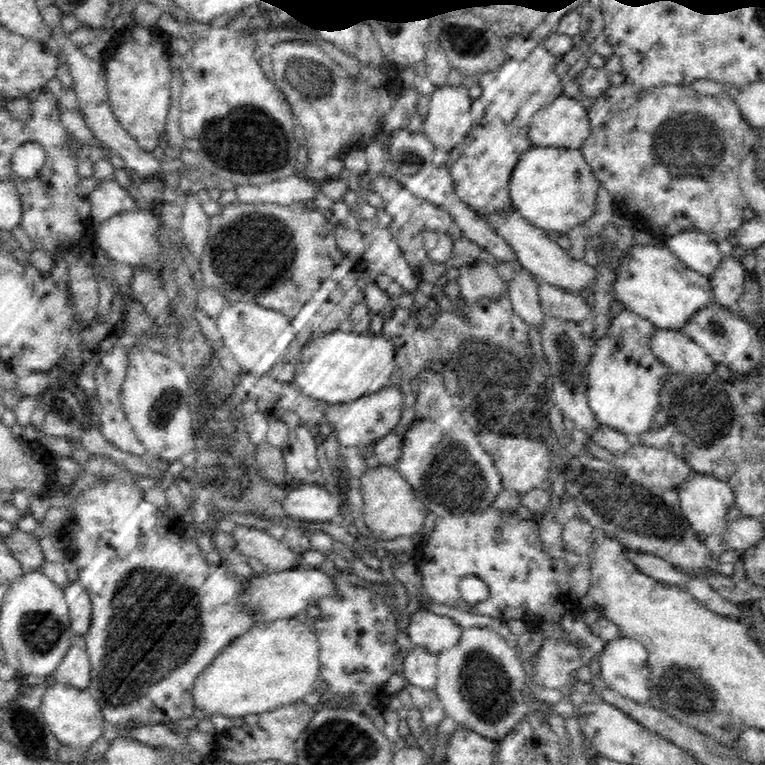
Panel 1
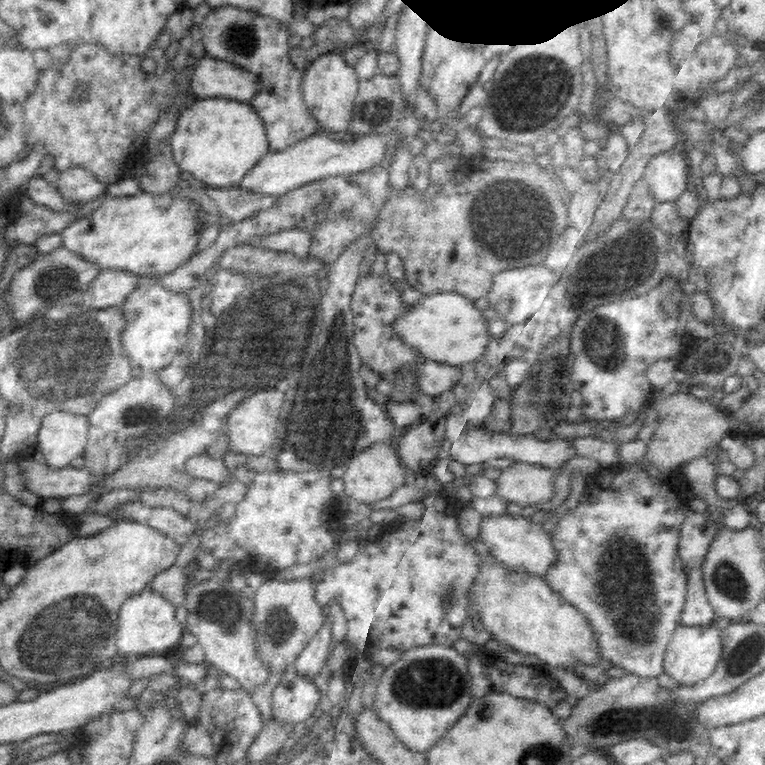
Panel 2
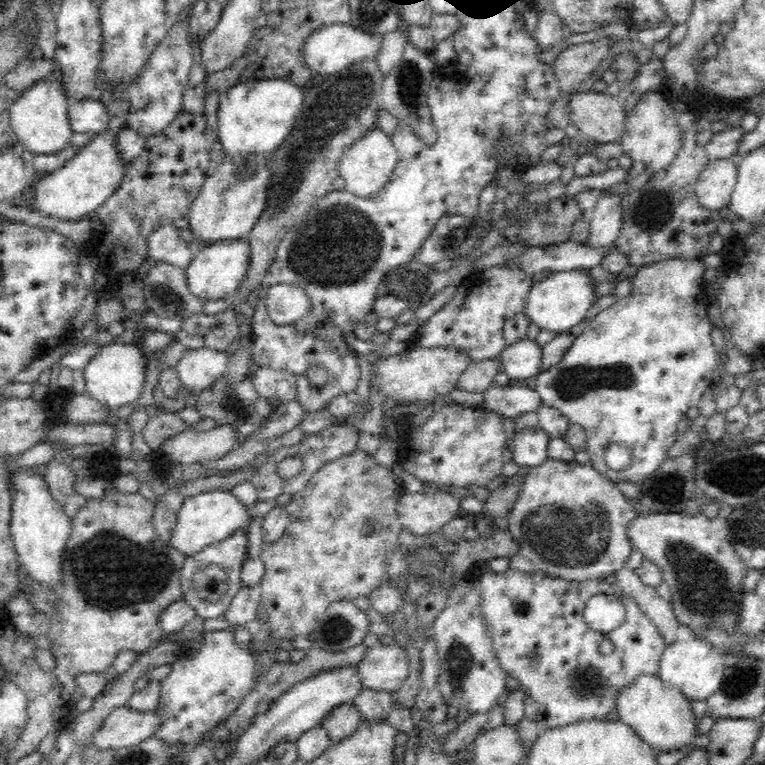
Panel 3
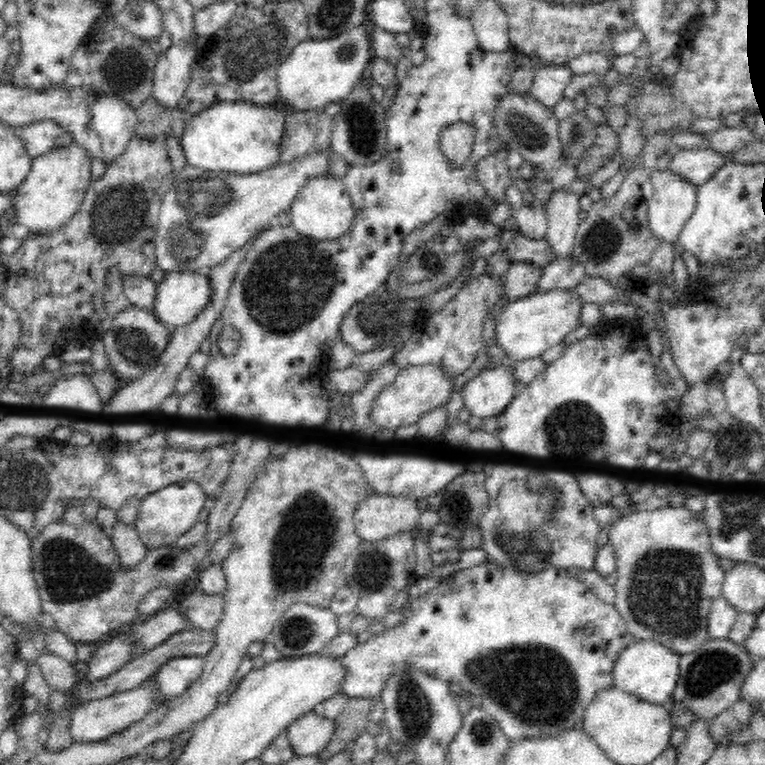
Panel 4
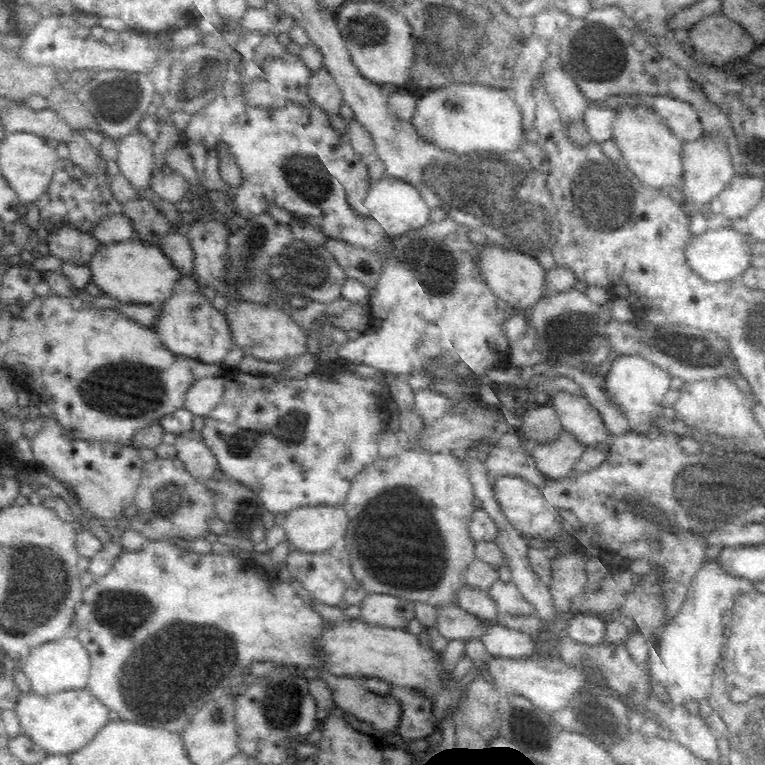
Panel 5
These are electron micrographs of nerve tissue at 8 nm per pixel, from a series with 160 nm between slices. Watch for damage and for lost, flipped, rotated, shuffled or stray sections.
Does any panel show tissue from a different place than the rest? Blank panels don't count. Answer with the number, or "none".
none

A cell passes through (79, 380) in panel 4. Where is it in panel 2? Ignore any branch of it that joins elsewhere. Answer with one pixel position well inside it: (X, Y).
(62, 437)

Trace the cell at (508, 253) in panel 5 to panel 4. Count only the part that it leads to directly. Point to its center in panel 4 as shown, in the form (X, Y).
(179, 296)

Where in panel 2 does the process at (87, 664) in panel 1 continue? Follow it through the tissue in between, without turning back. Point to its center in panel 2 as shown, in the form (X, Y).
(695, 612)

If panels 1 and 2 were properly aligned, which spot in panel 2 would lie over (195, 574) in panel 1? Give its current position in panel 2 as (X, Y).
(568, 515)

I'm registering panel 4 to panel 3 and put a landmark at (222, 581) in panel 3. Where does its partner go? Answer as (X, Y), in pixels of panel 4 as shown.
(173, 581)

